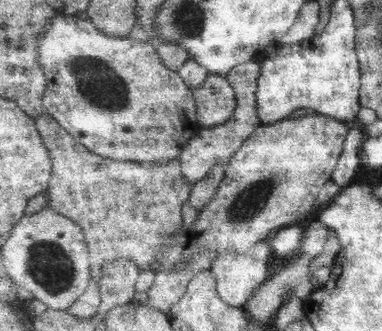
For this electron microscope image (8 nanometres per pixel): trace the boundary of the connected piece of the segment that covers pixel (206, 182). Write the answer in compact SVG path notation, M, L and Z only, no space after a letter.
M44 114L36 120L36 127L42 143L48 149L52 161L52 178L49 182L49 206L58 214L66 216L78 224L85 234L85 241L90 257L91 280L100 285L102 264L114 262L116 258L129 258L140 266L141 271L150 270L152 262L162 256L164 249L176 240L176 234L182 230L182 205L186 202L197 211L202 210L212 196L216 194L225 175L222 164L216 164L210 172L194 184L188 182L180 170L180 159L174 157L167 163L122 162L104 158L88 149L87 146L73 140L54 117Z

